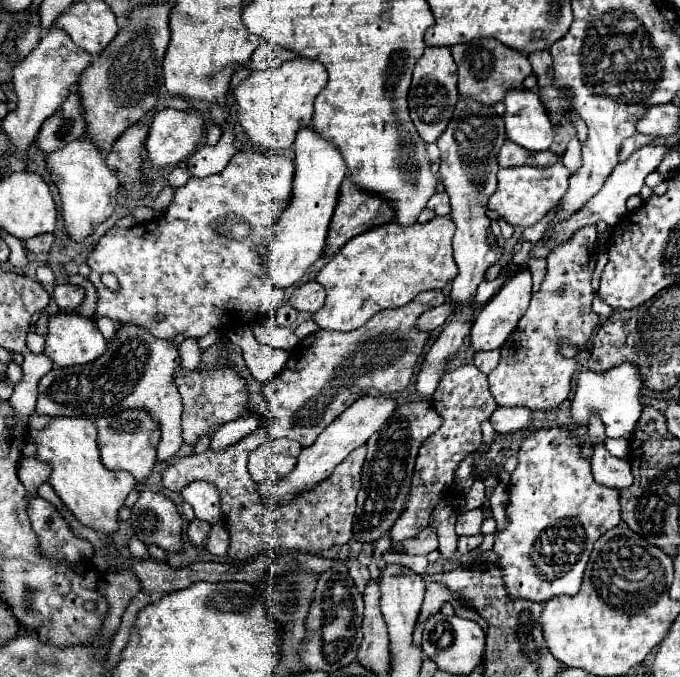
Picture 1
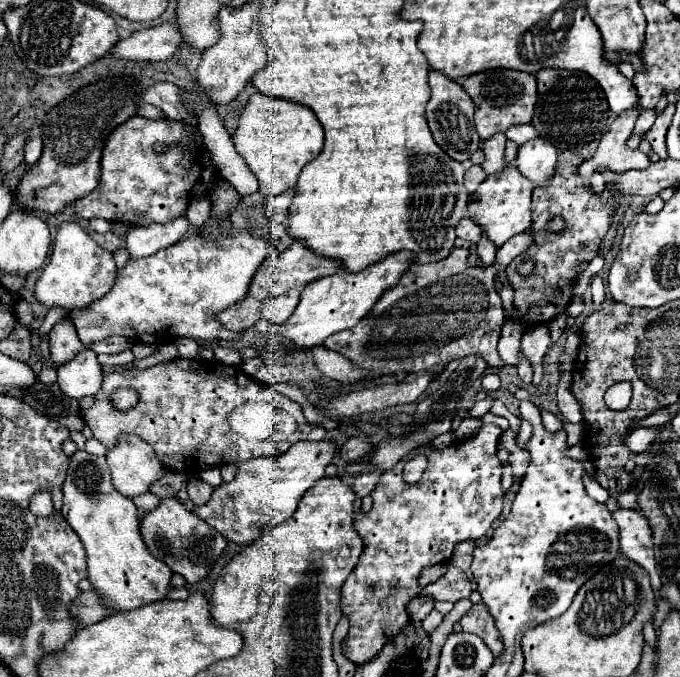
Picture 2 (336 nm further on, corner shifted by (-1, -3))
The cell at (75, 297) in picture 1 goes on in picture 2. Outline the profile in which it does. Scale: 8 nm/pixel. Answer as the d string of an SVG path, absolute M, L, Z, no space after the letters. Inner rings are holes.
M63 319L59 323L55 323L55 327L51 329L49 347L51 347L51 359L53 359L55 367L67 363L71 357L75 357L75 353L85 349L83 343L79 341L79 335L75 333L73 323L63 321Z

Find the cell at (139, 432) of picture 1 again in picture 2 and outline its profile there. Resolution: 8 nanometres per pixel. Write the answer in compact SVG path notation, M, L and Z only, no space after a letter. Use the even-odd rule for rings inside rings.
M133 433L115 441L115 445L107 451L107 465L111 469L113 487L125 497L145 493L153 481L165 475L165 469L155 457L151 445Z

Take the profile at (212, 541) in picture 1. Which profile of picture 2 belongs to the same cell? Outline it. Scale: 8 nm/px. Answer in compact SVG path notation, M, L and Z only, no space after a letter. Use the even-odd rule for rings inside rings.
M163 497L161 503L141 519L141 537L149 553L159 557L173 573L183 575L187 583L201 581L227 547L227 539L221 533L187 511L175 497Z

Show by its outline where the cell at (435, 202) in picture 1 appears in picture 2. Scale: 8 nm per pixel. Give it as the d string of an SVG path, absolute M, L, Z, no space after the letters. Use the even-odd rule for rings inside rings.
M463 217L459 221L459 225L455 227L455 233L457 233L457 237L461 237L465 241L471 241L473 245L481 239L481 227L475 221L471 221L469 217Z

